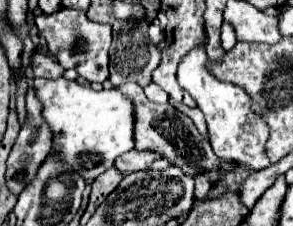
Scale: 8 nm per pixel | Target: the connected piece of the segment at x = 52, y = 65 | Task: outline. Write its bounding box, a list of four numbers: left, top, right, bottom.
[31,50,65,78]

